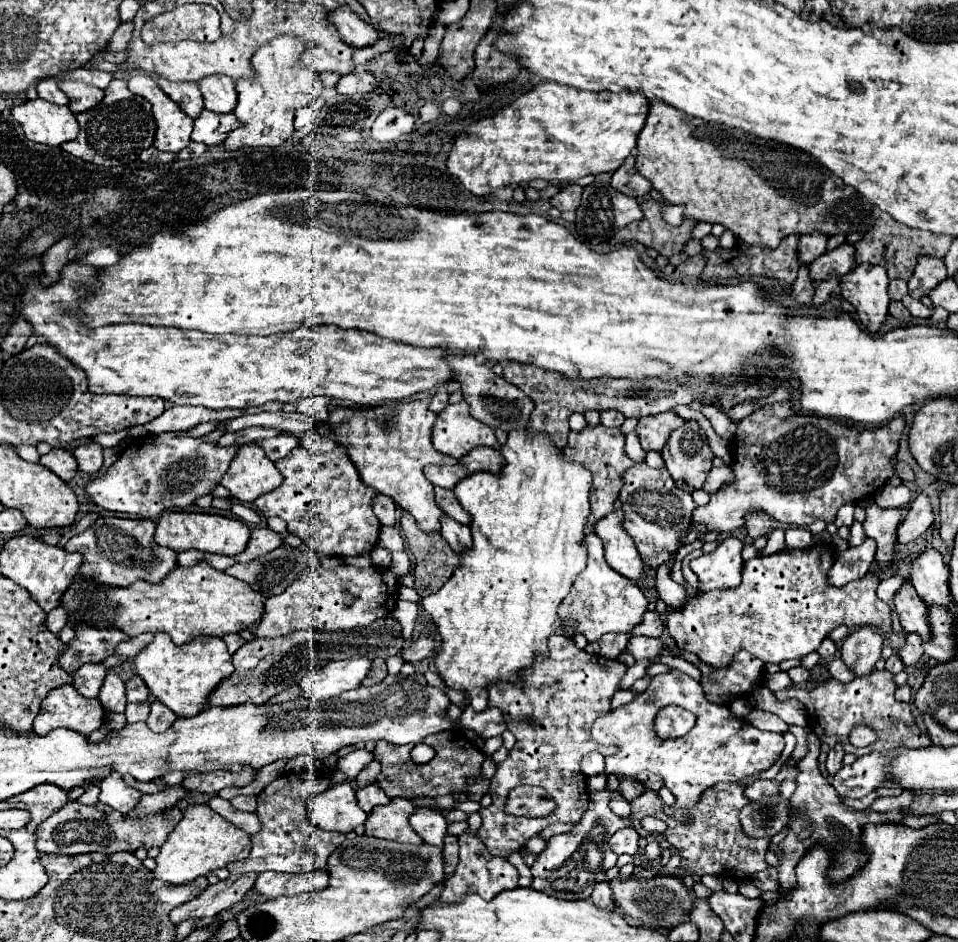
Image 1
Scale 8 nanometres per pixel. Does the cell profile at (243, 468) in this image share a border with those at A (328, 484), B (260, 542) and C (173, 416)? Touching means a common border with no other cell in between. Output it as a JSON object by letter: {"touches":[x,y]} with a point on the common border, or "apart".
{"A":{"touches":[273,489]},"B":"apart","C":"apart"}

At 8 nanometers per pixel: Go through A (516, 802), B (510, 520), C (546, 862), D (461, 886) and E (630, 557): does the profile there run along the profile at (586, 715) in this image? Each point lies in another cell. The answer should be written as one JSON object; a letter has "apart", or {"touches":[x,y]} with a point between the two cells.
{"A":{"touches":[531,817]},"B":{"touches":[523,671]},"C":{"touches":[582,816]},"D":{"touches":[487,849]},"E":"apart"}

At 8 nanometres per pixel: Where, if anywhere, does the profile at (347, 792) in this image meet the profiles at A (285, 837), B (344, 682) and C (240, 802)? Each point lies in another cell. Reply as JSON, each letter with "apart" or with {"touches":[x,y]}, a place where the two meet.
{"A":{"touches":[312,822]},"B":"apart","C":"apart"}

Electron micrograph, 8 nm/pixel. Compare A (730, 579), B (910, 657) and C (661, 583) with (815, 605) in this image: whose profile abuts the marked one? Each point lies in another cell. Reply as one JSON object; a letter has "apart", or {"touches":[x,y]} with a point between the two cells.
{"A":{"touches":[728,588]},"B":{"touches":[904,644]},"C":{"touches":[678,607]}}

